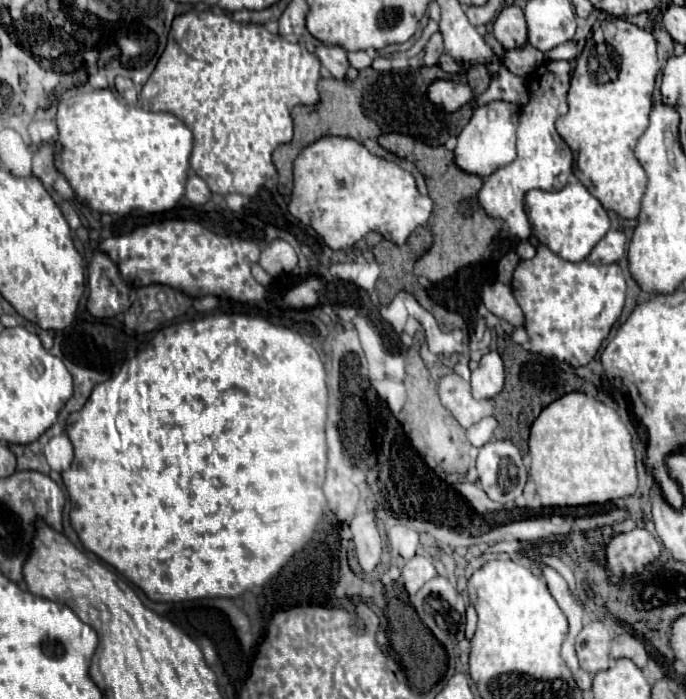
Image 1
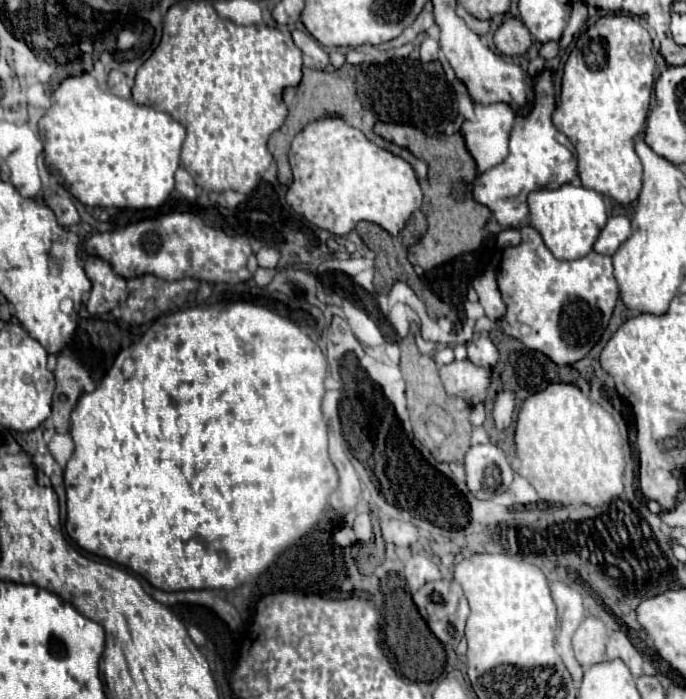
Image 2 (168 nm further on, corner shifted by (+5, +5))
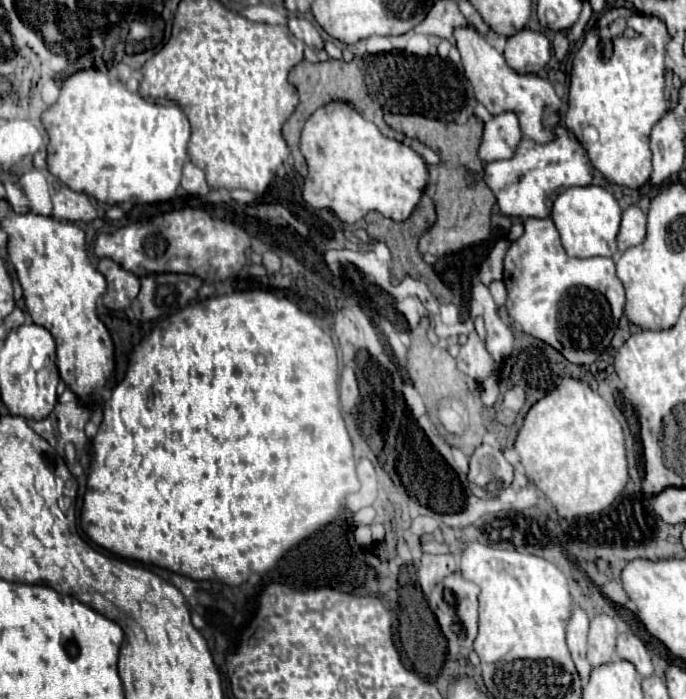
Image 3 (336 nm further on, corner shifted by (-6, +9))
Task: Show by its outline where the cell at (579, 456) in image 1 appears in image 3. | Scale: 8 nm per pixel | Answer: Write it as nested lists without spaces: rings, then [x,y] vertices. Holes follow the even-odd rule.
[[[563,378],[553,392],[529,408],[523,428],[515,440],[515,452],[521,458],[527,478],[549,498],[559,516],[565,520],[577,518],[577,514],[593,514],[607,508],[619,496],[629,478],[621,424],[599,394],[593,392],[589,384],[575,378]]]

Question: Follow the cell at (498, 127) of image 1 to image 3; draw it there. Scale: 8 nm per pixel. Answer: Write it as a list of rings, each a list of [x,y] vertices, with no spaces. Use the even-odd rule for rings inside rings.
[[[503,112],[499,116],[493,116],[485,124],[483,142],[479,146],[479,158],[485,164],[493,160],[513,158],[519,140],[521,140],[521,130],[517,116],[513,112]]]

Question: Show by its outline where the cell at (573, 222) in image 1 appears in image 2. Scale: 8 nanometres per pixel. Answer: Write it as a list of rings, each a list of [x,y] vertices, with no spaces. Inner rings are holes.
[[[564,184],[556,190],[534,190],[528,194],[530,226],[534,226],[544,244],[558,260],[576,260],[592,250],[602,226],[606,224],[606,206],[596,190],[588,190],[574,184]]]

